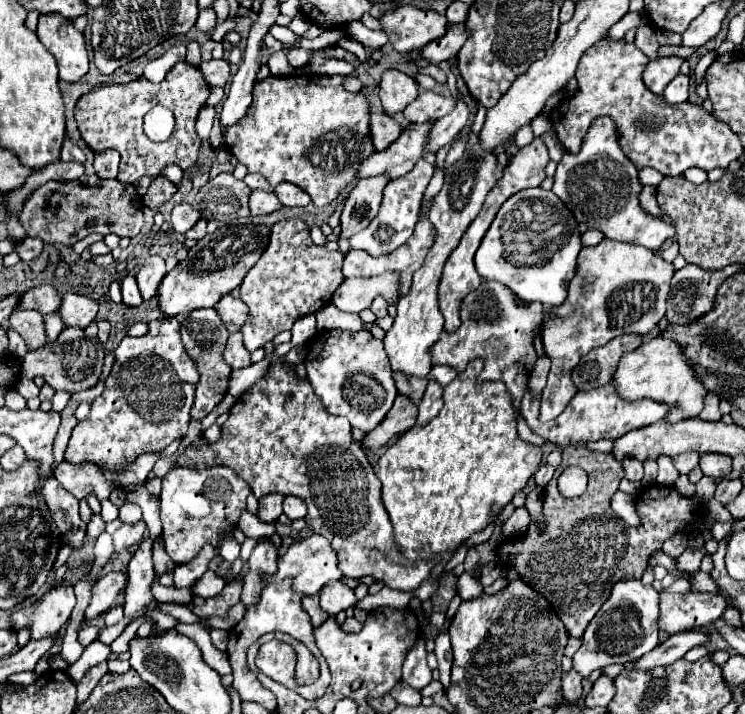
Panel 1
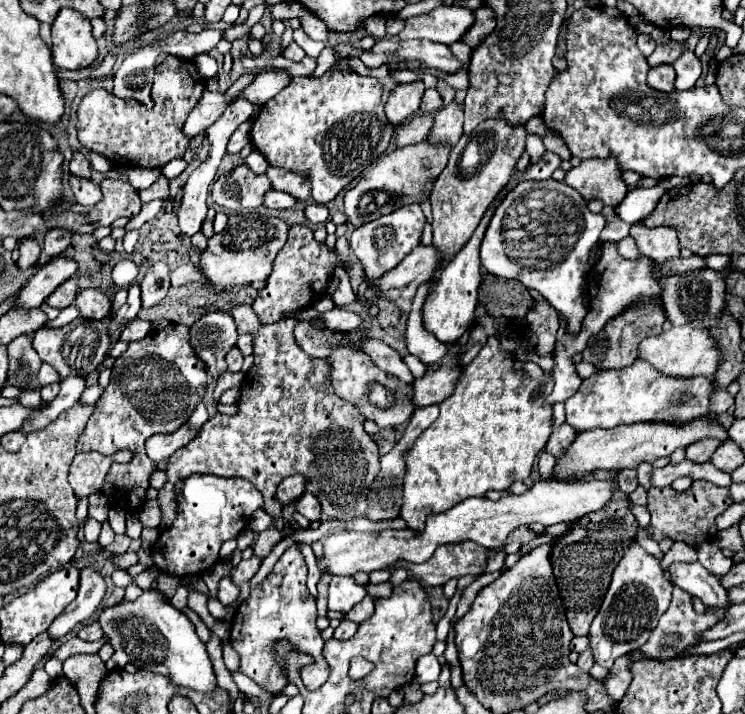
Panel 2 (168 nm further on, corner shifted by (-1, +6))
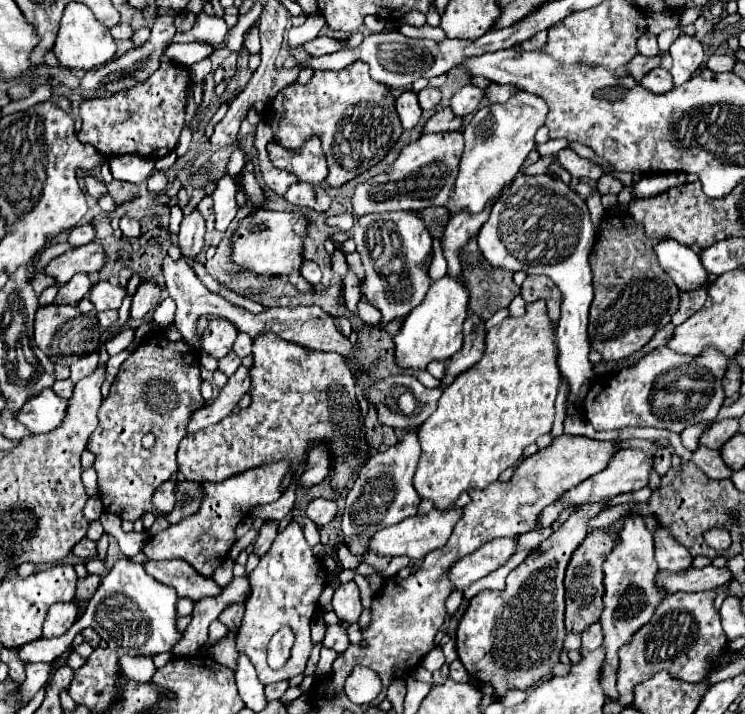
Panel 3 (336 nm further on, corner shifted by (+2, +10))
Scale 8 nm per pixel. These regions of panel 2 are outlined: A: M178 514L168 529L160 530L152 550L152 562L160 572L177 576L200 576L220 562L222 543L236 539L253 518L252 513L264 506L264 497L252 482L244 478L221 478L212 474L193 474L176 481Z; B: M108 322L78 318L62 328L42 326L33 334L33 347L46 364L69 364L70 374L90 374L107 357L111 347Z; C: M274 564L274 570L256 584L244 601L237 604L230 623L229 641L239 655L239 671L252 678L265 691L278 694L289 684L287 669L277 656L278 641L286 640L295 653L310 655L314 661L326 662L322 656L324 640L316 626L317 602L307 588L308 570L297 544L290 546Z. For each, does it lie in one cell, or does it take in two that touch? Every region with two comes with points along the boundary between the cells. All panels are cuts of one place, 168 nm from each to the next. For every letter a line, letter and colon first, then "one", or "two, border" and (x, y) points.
A: one
B: one
C: one

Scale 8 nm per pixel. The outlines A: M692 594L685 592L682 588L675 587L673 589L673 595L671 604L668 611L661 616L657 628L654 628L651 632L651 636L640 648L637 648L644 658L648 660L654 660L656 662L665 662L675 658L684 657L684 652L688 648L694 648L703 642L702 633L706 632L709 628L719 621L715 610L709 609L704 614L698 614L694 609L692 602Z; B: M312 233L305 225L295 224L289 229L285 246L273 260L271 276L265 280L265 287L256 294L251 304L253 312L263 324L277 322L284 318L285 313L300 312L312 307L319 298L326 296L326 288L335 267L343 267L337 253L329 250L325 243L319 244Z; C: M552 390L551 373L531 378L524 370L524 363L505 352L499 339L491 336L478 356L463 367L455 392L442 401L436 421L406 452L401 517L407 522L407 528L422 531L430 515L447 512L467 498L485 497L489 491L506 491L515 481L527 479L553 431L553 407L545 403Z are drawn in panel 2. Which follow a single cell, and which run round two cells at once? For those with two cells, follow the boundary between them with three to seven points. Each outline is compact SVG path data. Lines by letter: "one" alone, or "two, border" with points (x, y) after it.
A: one
B: one
C: one

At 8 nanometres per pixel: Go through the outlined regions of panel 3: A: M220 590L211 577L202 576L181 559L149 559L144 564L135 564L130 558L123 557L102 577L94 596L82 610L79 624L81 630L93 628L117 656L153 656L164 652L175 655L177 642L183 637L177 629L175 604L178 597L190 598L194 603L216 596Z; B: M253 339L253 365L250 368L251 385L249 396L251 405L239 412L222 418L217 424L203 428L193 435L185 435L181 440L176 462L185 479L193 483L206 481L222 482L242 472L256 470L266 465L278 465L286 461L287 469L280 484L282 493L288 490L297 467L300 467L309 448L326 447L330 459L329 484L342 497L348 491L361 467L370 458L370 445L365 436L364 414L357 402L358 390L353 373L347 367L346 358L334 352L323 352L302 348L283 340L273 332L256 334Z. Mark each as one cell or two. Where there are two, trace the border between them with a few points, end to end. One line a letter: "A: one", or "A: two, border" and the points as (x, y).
A: two, border (144, 564), (144, 568), (151, 575), (170, 585), (178, 596)
B: one

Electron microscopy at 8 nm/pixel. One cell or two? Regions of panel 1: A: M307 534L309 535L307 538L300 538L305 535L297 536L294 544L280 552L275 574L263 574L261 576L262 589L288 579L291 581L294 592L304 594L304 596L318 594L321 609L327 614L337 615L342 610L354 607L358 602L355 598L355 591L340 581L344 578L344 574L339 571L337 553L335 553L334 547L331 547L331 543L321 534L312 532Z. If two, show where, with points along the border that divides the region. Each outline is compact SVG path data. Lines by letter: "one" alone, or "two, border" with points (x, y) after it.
A: two, border (339, 581), (327, 582), (318, 593)

